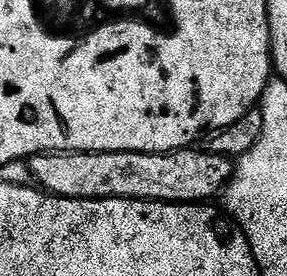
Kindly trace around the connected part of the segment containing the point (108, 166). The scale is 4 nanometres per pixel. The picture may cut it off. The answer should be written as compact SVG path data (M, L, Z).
M208 149L197 150L168 151L162 155L134 151L45 151L28 160L29 174L42 190L68 199L155 199L159 203L204 204L224 192L233 178L235 163L228 155L215 155Z

